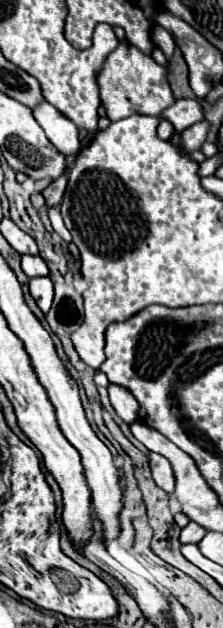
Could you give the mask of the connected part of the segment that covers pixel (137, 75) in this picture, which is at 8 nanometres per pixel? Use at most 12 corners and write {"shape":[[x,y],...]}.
{"shape":[[126,40],[98,72],[116,122],[174,104],[166,70]]}

